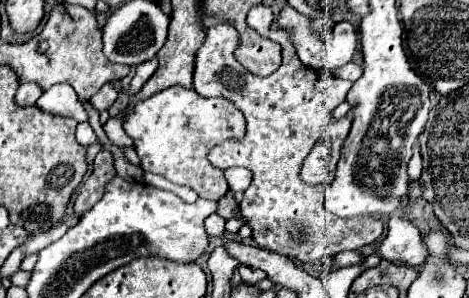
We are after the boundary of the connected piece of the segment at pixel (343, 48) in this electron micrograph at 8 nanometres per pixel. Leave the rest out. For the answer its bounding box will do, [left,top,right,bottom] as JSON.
[326,21,358,75]

